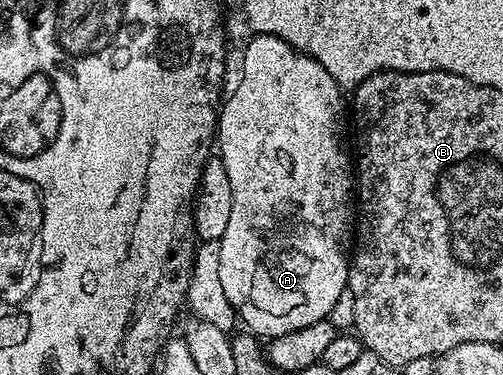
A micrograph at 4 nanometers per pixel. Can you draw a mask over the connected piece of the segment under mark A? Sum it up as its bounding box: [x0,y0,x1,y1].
[214,35,354,338]

